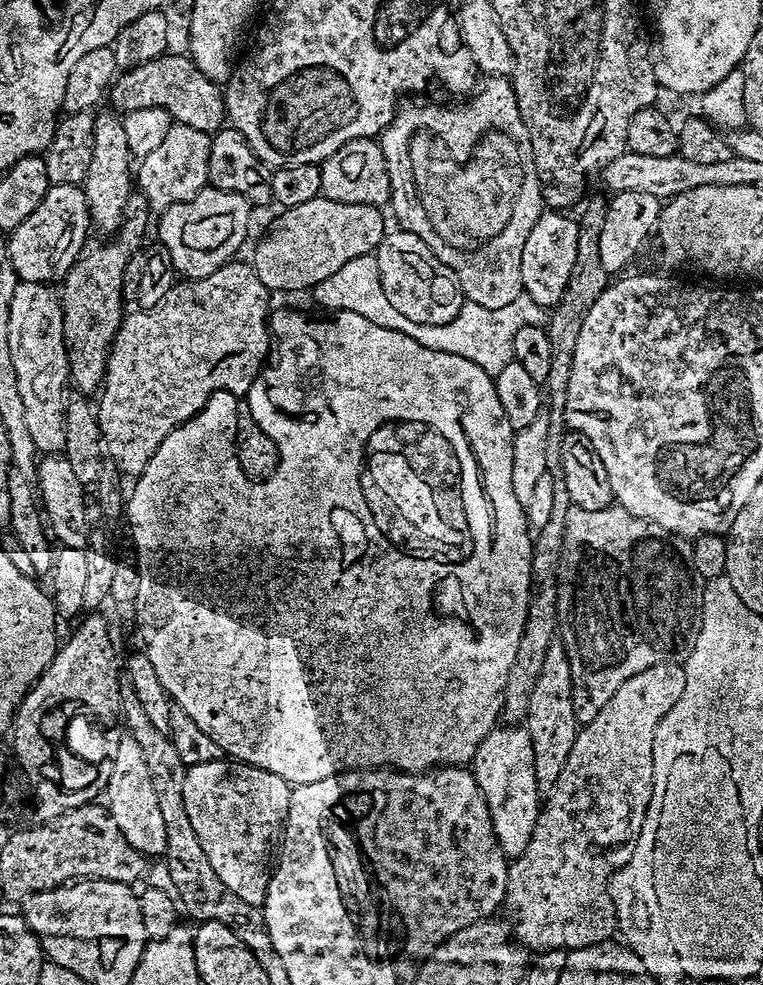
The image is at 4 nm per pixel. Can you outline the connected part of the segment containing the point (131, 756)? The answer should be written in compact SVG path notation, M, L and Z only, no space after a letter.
M121 735L119 742L115 743L114 751L110 765L110 774L106 776L106 783L104 786L104 796L106 796L106 807L114 818L114 822L118 825L118 830L126 837L126 842L138 850L144 856L155 858L155 856L162 856L166 851L166 822L163 821L162 810L159 809L158 798L155 797L154 782L151 781L150 770L147 769L146 762L143 761L142 750L139 749L138 742L130 735Z

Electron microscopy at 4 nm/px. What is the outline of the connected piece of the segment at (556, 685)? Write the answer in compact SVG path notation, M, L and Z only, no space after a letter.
M554 642L550 650L546 650L542 674L536 679L534 694L530 696L526 727L530 734L530 742L534 746L534 778L538 778L541 793L551 793L566 766L566 758L574 746L578 731L572 697L570 662L564 645L560 642Z

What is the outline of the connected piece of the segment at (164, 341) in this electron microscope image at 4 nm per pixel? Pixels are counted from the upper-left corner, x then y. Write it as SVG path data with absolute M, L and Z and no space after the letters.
M236 258L206 278L177 283L158 307L129 311L125 315L112 344L104 387L98 396L105 449L125 477L135 478L144 472L166 434L182 426L191 416L197 416L214 393L232 392L237 398L243 397L243 392L244 395L251 393L252 384L269 359L268 299L269 290L251 263L244 261L243 264Z

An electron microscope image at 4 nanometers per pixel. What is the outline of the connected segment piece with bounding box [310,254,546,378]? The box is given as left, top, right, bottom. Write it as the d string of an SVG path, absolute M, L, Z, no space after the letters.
M375 255L355 256L353 260L346 262L344 272L352 280L340 280L344 279L341 273L335 272L330 274L330 278L326 278L311 289L310 296L313 296L322 307L332 308L328 310L333 313L362 314L362 318L374 322L374 326L386 326L386 330L398 330L430 350L458 354L458 358L466 358L482 366L482 370L486 370L486 374L493 378L514 358L512 355L514 334L518 334L522 326L543 325L546 320L545 309L540 308L538 302L534 302L525 294L514 298L510 306L498 306L498 310L466 302L451 324L410 322L410 318L402 318L402 313L386 298L386 290L382 290Z

